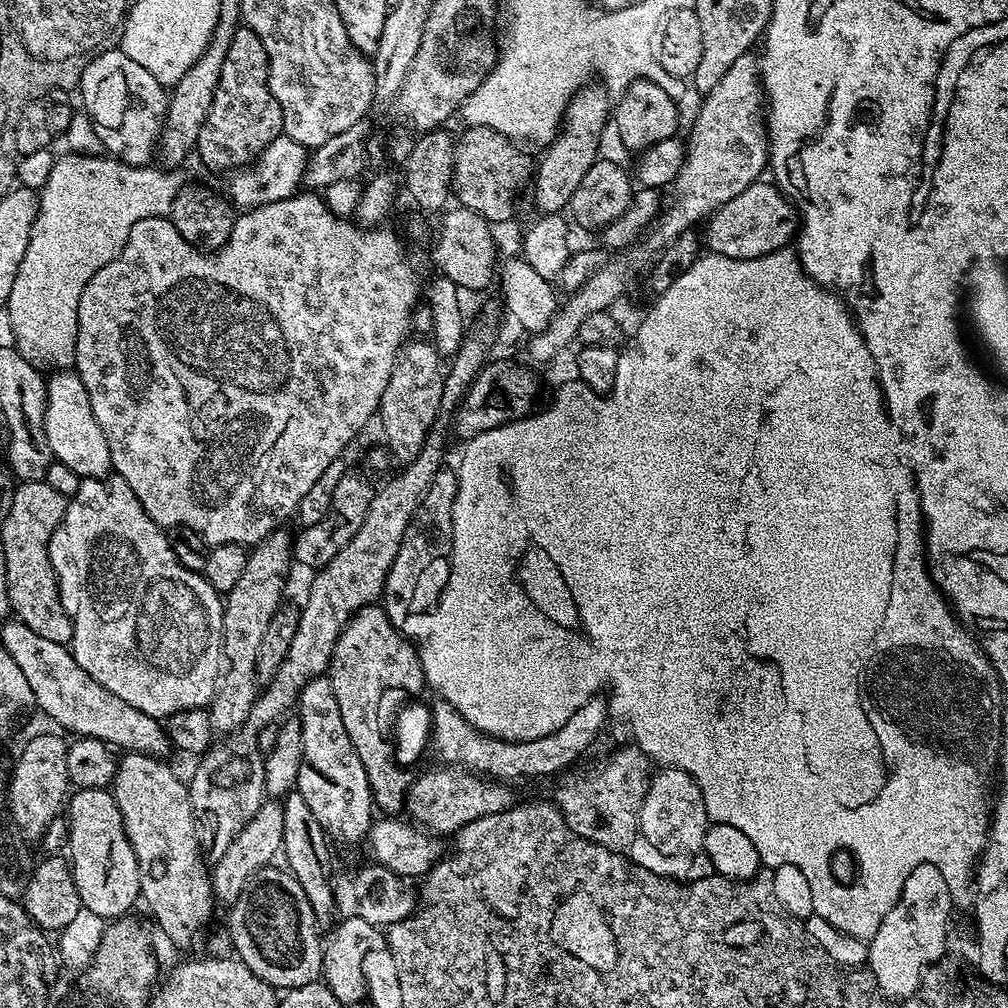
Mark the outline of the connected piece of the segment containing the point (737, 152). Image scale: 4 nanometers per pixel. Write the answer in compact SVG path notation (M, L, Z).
M753 57L738 58L734 66L726 70L726 78L703 100L704 105L692 124L692 145L687 145L684 165L674 181L676 197L639 241L638 248L648 256L655 257L669 248L684 232L696 226L692 224L707 221L713 212L730 202L730 198L738 198L746 186L757 183L769 167L768 134L762 115L766 97Z

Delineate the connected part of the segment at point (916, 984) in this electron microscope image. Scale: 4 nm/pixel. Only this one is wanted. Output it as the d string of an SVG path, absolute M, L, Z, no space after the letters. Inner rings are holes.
M928 861L916 866L906 878L899 901L886 914L878 933L868 944L868 968L876 980L877 989L885 997L892 996L894 1000L901 1000L912 996L920 987L925 969L945 957L952 914L952 892L952 886L946 882L943 869Z

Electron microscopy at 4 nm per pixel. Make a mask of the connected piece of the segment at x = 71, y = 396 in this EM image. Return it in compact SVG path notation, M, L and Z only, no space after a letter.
M56 370L47 377L48 405L44 415L46 442L55 460L70 466L81 478L104 478L112 472L110 448L102 426L94 418L90 394L82 386L82 378L74 370Z

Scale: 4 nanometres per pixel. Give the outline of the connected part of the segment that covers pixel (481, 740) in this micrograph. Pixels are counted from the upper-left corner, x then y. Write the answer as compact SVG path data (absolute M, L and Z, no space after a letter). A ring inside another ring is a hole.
M596 693L571 715L569 722L544 738L525 741L503 741L470 726L448 702L435 697L430 707L433 714L432 744L443 763L459 766L494 780L550 776L572 765L594 742L609 721L608 696Z

